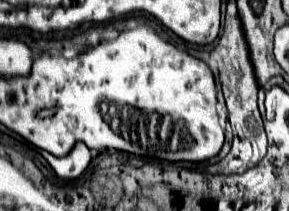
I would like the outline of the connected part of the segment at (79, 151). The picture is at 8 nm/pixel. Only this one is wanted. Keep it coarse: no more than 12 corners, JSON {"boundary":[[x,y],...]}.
{"boundary":[[77,142],[63,158],[43,158],[65,180],[81,176],[91,162],[89,148]]}

